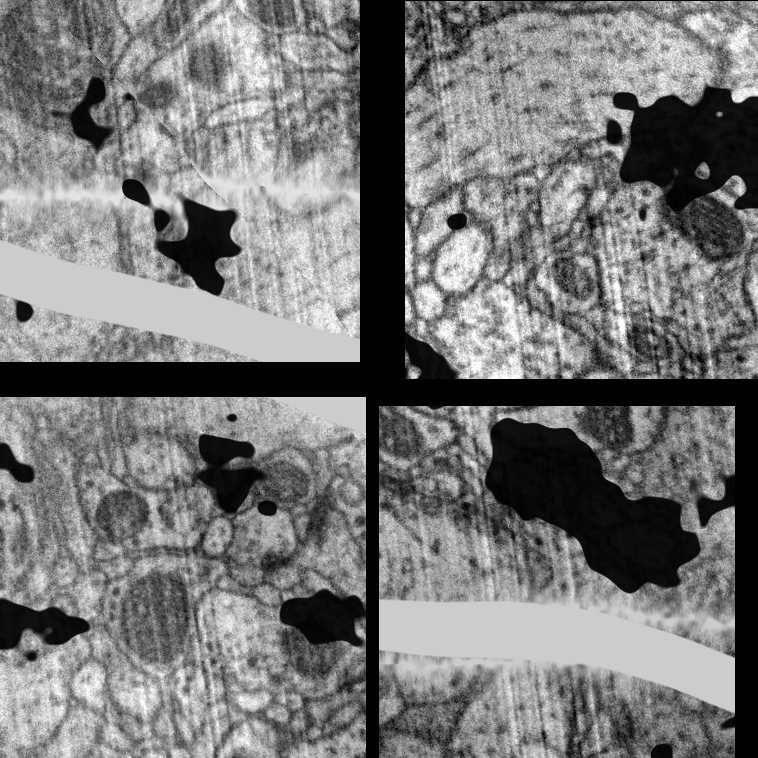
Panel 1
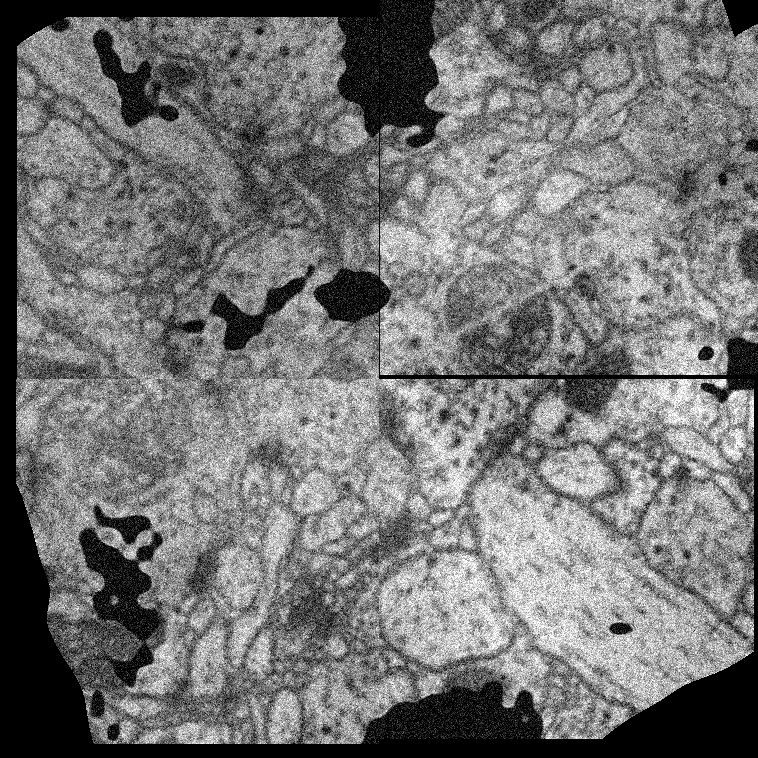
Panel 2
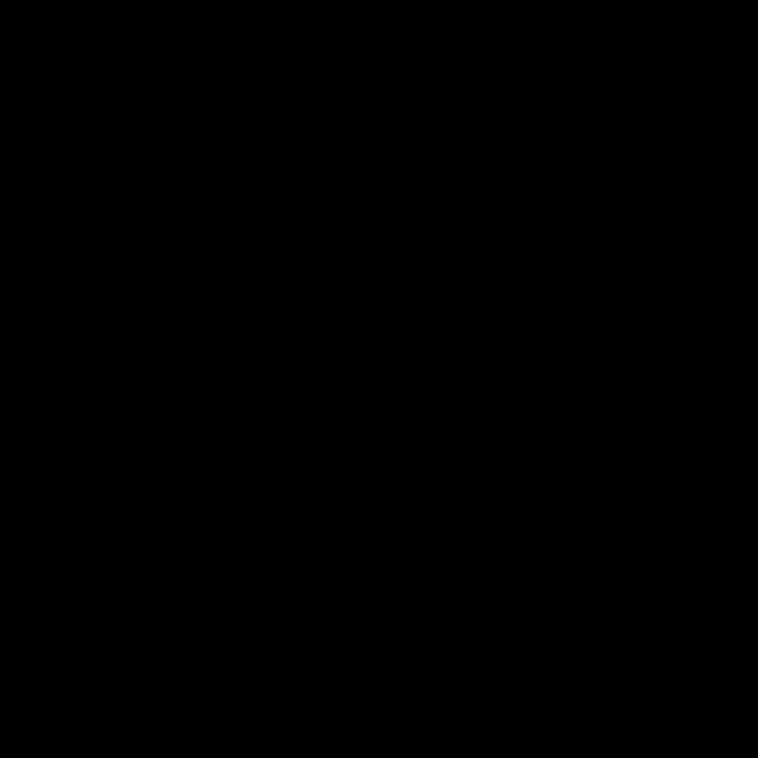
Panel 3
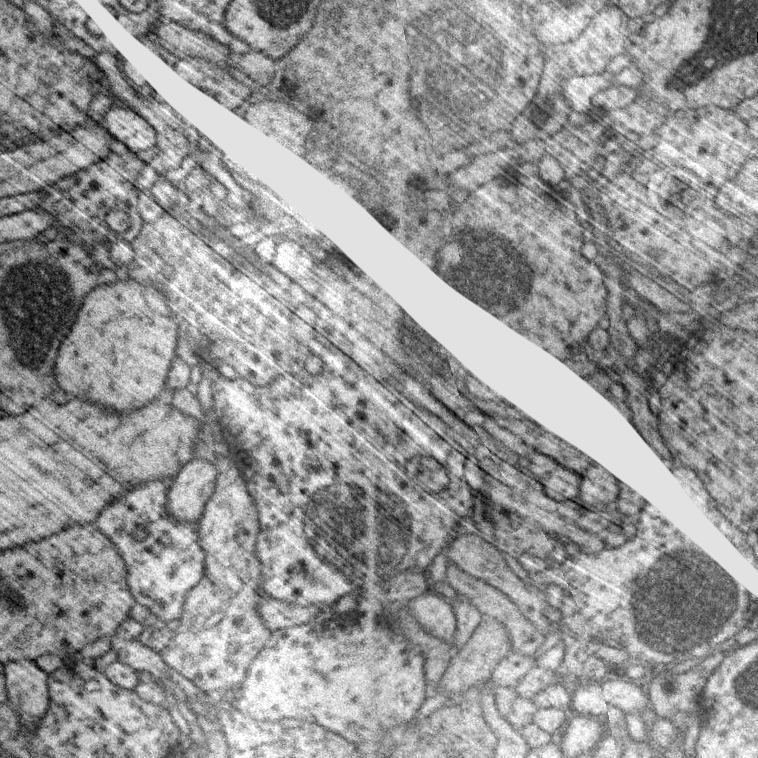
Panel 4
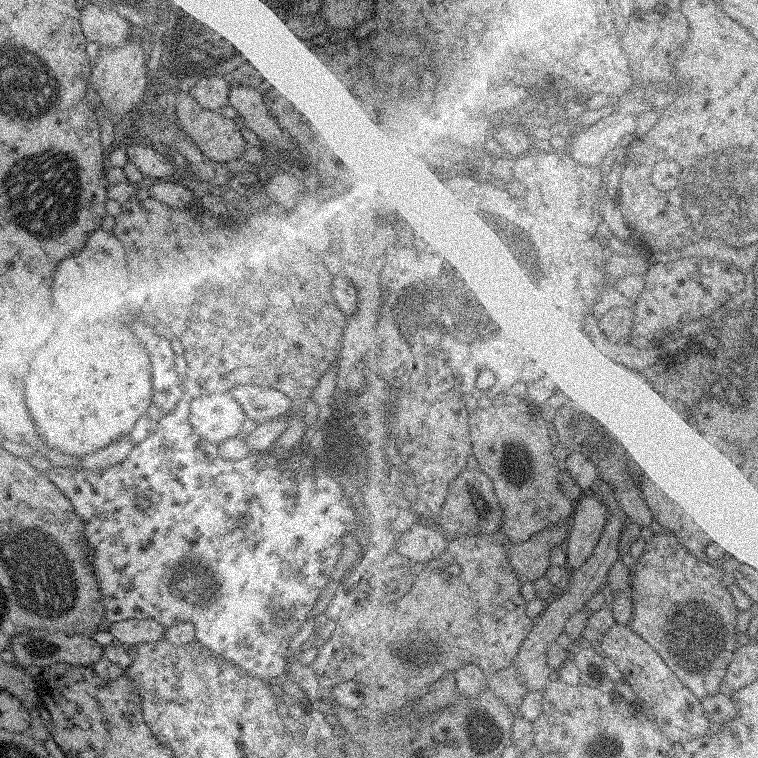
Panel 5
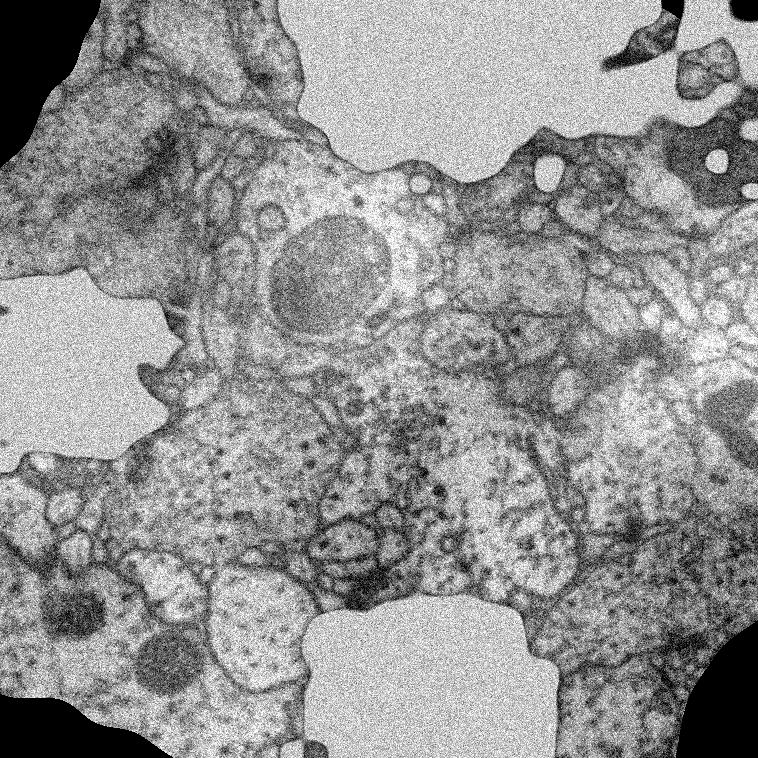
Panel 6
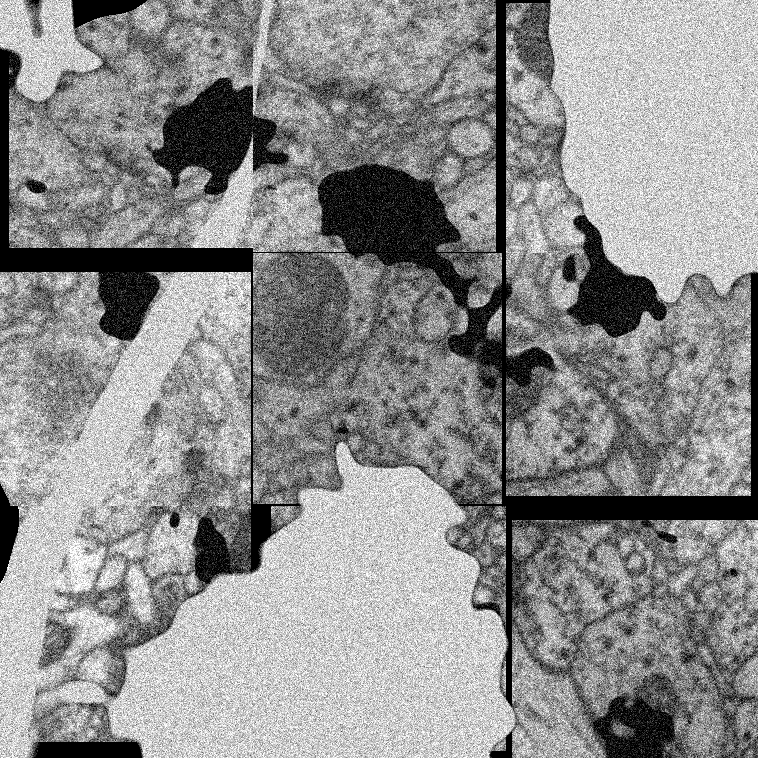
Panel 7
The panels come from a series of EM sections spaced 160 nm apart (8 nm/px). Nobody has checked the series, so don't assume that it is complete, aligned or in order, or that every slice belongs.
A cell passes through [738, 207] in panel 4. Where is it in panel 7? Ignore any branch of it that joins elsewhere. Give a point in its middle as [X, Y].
[151, 14]

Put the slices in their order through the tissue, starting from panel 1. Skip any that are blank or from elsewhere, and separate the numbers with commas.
1, 2, 4, 7, 6, 5

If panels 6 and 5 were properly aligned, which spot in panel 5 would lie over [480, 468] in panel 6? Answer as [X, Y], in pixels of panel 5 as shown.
[322, 526]

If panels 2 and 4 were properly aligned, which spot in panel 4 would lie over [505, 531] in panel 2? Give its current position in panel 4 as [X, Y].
[165, 423]

